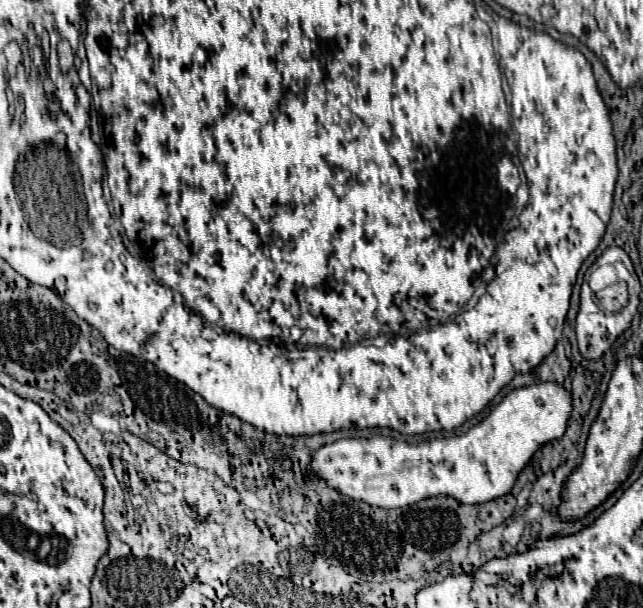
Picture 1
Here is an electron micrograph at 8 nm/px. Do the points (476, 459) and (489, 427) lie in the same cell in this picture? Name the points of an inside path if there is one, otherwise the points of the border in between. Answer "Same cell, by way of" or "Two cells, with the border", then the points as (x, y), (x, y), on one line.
Same cell, by way of (474, 440)

